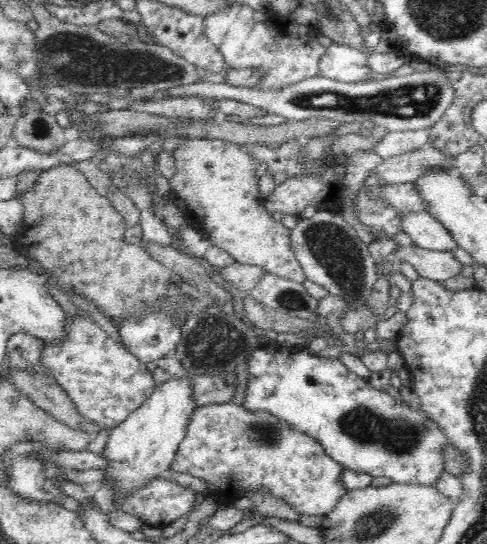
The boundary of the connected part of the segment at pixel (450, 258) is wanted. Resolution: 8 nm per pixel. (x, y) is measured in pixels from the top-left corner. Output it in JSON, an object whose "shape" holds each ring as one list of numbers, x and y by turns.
{"shape":[[417,245,399,246,390,256,390,262,395,267,399,268,402,260,411,263,424,278,441,283,463,272,463,262,454,253,422,249]]}

